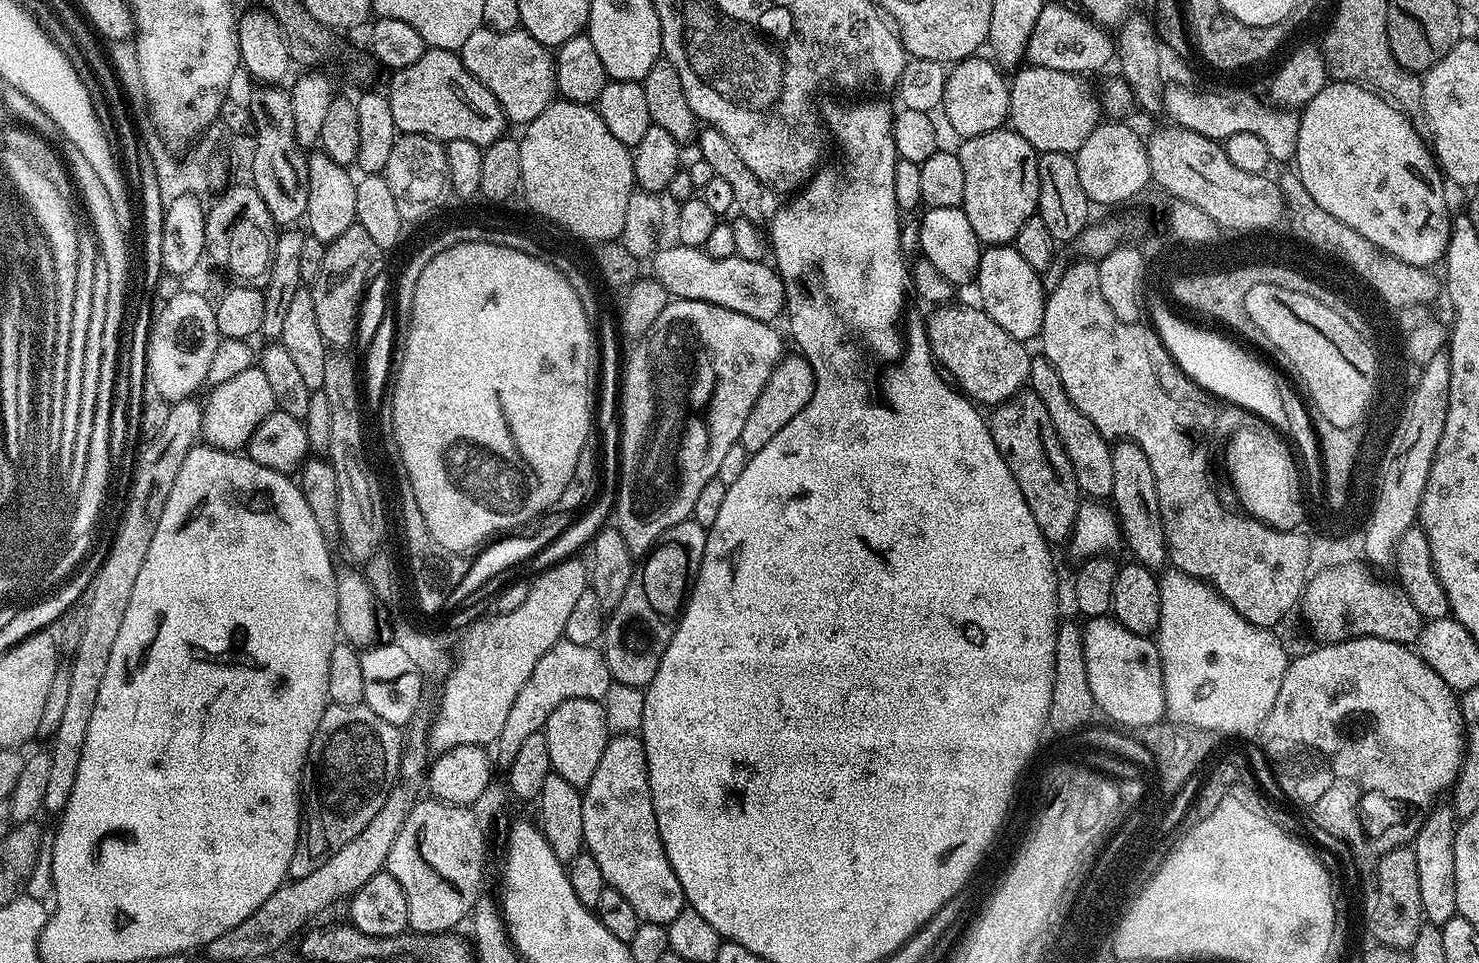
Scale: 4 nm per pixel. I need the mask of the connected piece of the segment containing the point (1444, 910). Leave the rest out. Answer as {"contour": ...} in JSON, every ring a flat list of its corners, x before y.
{"contour":[[1433,807,1411,845,1414,858,1418,862,1418,891,1422,898,1423,919,1437,926,1443,926,1450,922,1450,918,1458,915,1457,891,1454,890,1454,838,1457,827,1458,817,1451,807]]}

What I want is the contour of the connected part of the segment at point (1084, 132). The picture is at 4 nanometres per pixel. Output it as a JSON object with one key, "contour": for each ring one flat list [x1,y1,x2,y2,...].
{"contour":[[1024,66,1015,73,1016,77,1011,77,1008,90,1008,120,1013,132,1022,134,1026,142,1041,152,1067,152,1074,154,1090,138,1090,134,1098,123,1096,117,1096,106,1088,97,1088,92,1084,89,1084,84,1079,75,1062,70,1050,70,1049,68,1034,68]]}

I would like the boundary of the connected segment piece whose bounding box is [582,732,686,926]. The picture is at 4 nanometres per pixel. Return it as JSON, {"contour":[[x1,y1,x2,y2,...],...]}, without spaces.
{"contour":[[621,732,613,735,608,741,606,750,602,750,602,758,598,761,598,770,594,770,594,778,582,790,582,834,587,855,598,862,598,870,602,870,602,878,607,887,618,890,630,906,634,906,634,914,638,914,641,922,668,925,682,914,686,906,684,891,678,882,678,874,670,866,670,858,666,858,666,850,662,846,662,838,658,834,658,818,654,818,654,802,650,794,648,781,648,763,644,741,639,735]]}

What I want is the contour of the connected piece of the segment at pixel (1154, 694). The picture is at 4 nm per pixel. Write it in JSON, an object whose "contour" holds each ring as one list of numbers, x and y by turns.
{"contour":[[1107,614,1083,621,1080,650,1084,654,1090,694,1097,709,1104,711,1113,725,1139,730,1165,719,1164,676,1155,639,1126,630,1126,626]]}

